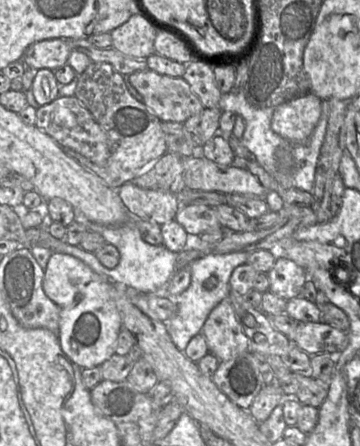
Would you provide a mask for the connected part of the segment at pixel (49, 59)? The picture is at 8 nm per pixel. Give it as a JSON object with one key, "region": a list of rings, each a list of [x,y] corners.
{"region":[[[45,39],[30,45],[24,52],[23,61],[38,70],[57,70],[67,64],[71,52],[72,49],[65,39]]]}

